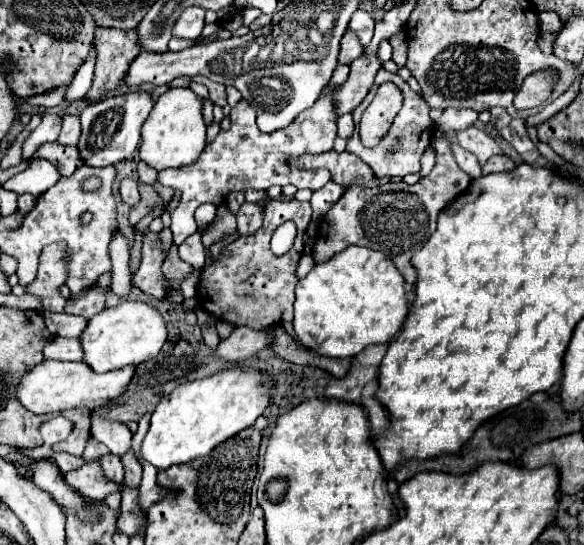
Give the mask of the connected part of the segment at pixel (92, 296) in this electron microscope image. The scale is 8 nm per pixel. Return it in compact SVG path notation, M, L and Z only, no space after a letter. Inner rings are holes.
M104 274L100 280L98 280L98 290L92 288L88 290L84 296L74 296L66 302L66 308L64 312L66 314L80 314L84 316L86 320L90 320L92 316L100 314L100 310L104 310L104 290L102 288L108 288L110 286L110 274Z

